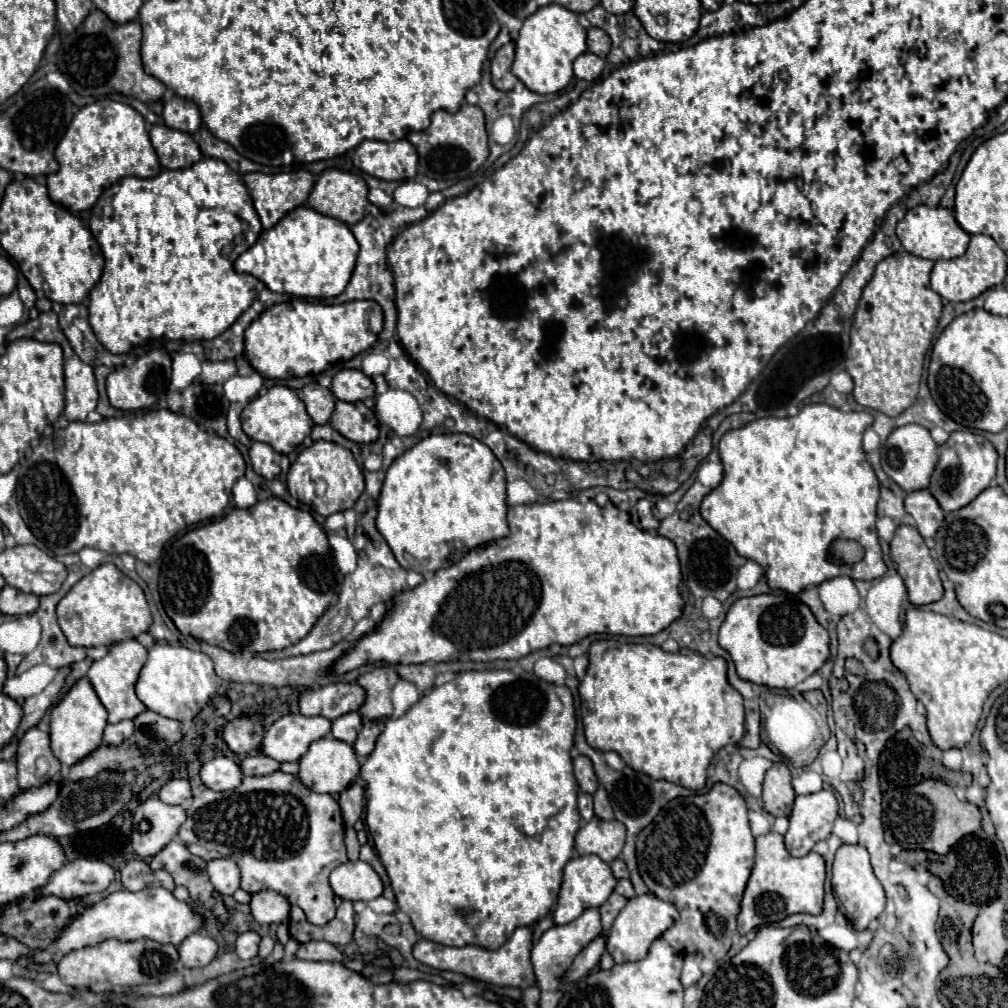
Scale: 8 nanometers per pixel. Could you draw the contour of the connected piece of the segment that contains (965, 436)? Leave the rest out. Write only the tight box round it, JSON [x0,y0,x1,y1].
[928,430,998,512]

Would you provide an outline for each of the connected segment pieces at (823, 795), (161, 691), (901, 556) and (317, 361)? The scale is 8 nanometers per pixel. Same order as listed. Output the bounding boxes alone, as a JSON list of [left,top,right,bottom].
[[784,790,838,856],[136,644,218,722],[890,526,944,606],[244,300,384,380]]

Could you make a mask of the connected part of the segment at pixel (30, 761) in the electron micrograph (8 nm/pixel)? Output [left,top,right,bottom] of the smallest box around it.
[18,728,62,790]

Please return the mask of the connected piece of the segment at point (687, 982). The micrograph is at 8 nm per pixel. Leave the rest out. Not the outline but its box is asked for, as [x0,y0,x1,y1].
[680,952,702,988]

